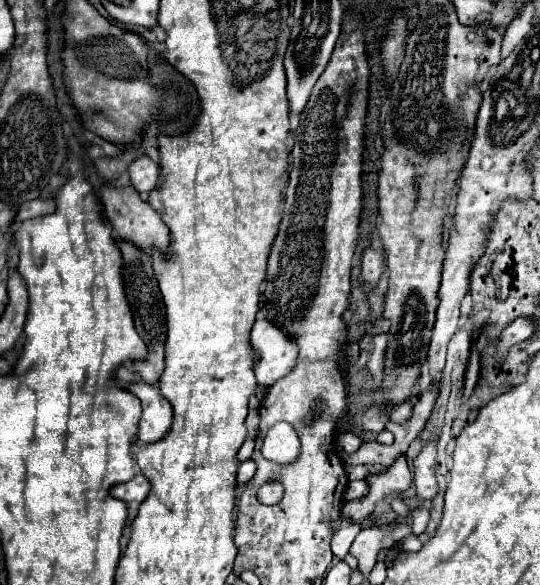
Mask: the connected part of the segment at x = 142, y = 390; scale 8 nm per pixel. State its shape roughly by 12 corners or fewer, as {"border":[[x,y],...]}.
{"border":[[130,384],[142,402],[138,438],[162,440],[172,426],[170,402],[156,386]]}

